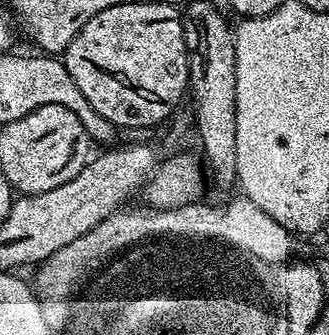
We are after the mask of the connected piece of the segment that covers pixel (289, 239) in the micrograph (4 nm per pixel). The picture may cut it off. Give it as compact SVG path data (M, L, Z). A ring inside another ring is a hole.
M245 198L237 199L224 208L217 208L214 204L195 202L175 208L150 208L145 210L146 212L116 211L104 222L100 222L100 226L88 230L86 234L80 234L80 238L76 238L74 242L68 242L68 246L56 250L56 254L42 261L37 269L37 272L39 271L37 291L43 297L66 296L77 276L93 260L106 255L110 255L110 258L117 257L122 252L121 248L128 247L129 249L131 246L153 241L153 236L179 236L182 240L221 242L231 249L234 247L239 248L242 252L251 252L249 255L253 259L265 260L270 266L280 266L289 261L290 252L298 248L299 237L284 226L280 226L276 218L268 218L268 214L264 214L264 210L256 206L256 202Z

